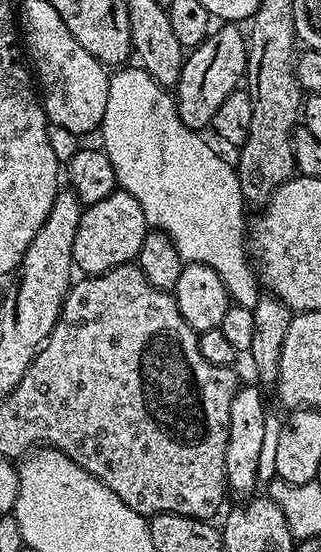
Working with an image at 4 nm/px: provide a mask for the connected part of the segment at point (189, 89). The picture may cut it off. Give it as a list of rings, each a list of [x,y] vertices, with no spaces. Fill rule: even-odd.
[[[226,22],[215,27],[198,48],[189,49],[182,62],[182,73],[176,85],[176,103],[184,126],[206,130],[213,125],[216,110],[228,94],[239,91],[246,74],[248,40],[237,23]]]

